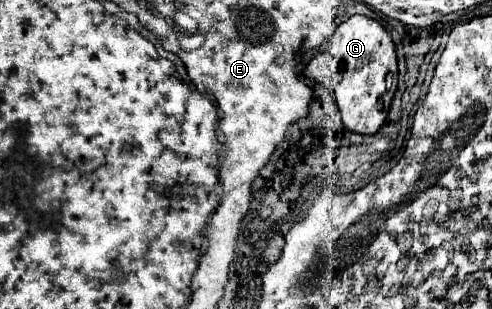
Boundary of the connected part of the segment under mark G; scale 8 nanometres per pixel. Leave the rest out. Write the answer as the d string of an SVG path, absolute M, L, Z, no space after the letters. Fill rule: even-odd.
M350 16L330 38L328 48L332 60L332 92L336 96L342 122L348 130L360 134L376 134L388 116L392 96L396 92L396 46L388 30L368 16Z

